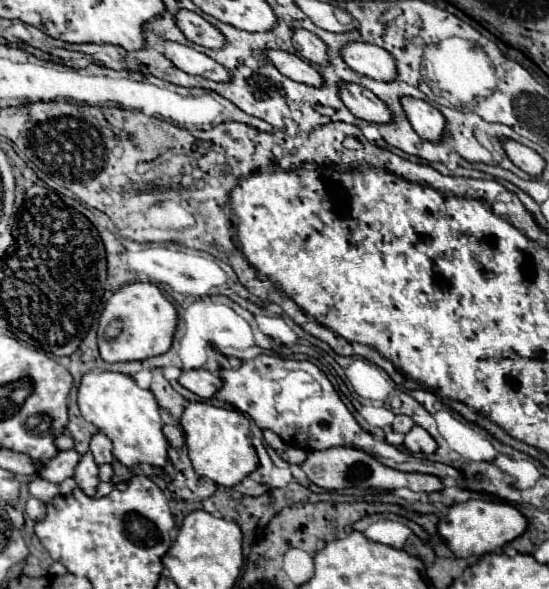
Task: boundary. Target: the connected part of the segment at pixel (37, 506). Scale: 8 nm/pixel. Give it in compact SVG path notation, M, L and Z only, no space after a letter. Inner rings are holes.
M32 496L26 501L26 509L24 511L32 521L42 521L46 517L46 505Z

